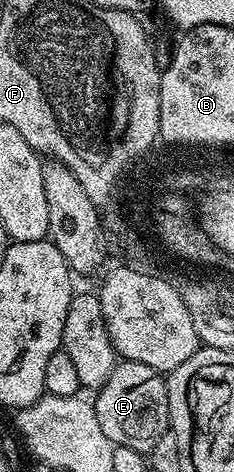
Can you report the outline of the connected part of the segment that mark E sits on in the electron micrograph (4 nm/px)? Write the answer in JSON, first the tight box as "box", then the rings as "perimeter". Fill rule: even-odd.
{"box":[92,360,170,456],"perimeter":[[[124,360],[118,361],[117,367],[111,372],[107,384],[96,391],[92,403],[95,408],[95,416],[99,416],[99,424],[107,436],[107,440],[111,440],[114,446],[135,448],[135,452],[148,456],[155,448],[155,444],[159,444],[159,440],[163,440],[163,436],[170,433],[169,387],[162,371],[147,368],[147,364]]]}

